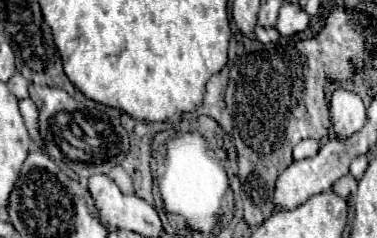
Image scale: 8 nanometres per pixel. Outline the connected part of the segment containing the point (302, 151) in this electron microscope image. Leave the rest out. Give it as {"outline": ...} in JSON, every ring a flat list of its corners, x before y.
{"outline":[[304,139,300,141,296,147,294,147,294,159,300,161,300,159,308,159,308,157,314,157,318,153,318,141,314,139]]}

